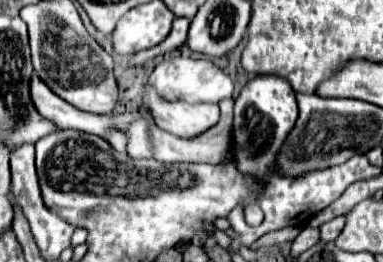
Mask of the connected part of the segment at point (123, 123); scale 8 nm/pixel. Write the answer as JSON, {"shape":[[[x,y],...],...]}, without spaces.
{"shape":[[[34,73],[30,79],[30,95],[36,111],[56,123],[60,129],[76,129],[84,133],[96,133],[104,137],[112,127],[124,131],[132,119],[136,119],[136,113],[124,113],[124,115],[94,115],[84,113],[60,99],[56,93],[52,93],[40,77]]]}

